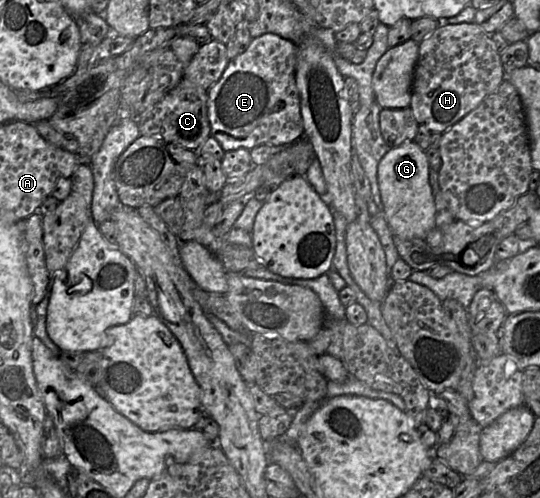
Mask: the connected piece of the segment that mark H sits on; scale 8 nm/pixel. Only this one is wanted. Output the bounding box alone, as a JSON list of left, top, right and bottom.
[409,23,506,133]

